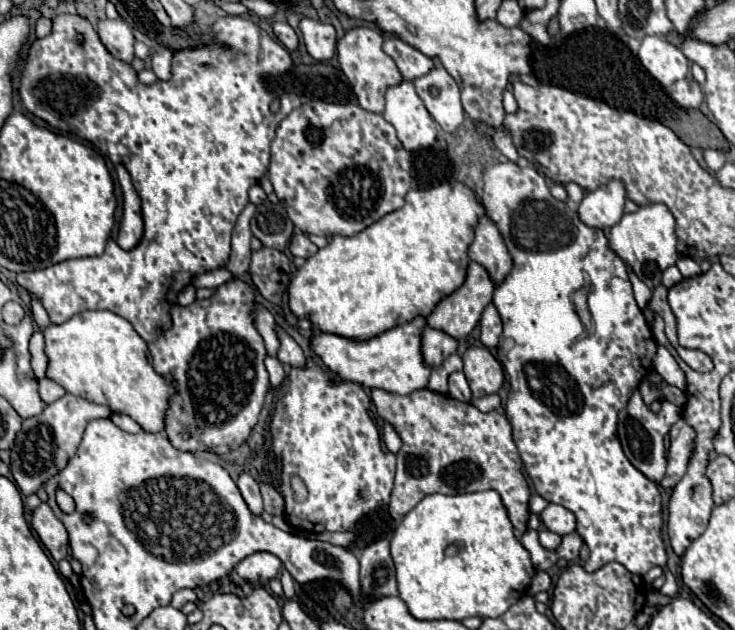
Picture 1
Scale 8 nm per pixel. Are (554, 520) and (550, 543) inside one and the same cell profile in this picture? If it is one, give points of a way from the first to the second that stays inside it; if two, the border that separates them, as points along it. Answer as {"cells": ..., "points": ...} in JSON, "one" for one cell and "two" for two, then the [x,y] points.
{"cells":"two","points":[[543,527],[551,530],[551,532],[555,532],[555,534],[558,534],[562,537]]}

